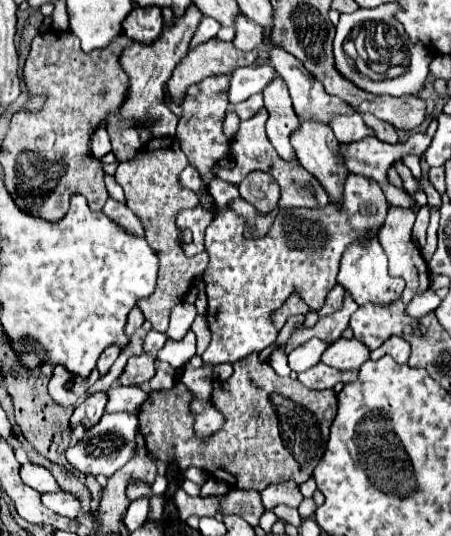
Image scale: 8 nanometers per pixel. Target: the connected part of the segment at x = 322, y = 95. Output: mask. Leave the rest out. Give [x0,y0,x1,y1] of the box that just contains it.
[263,28,353,124]

